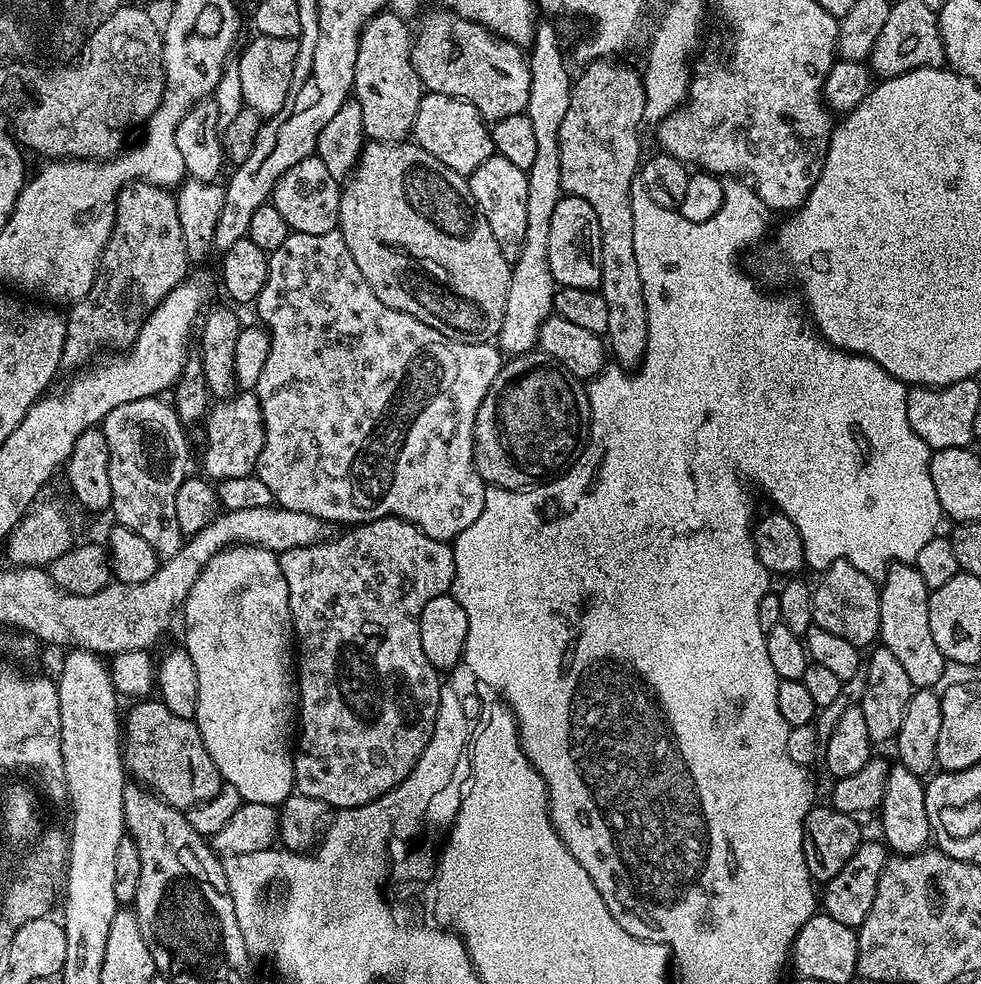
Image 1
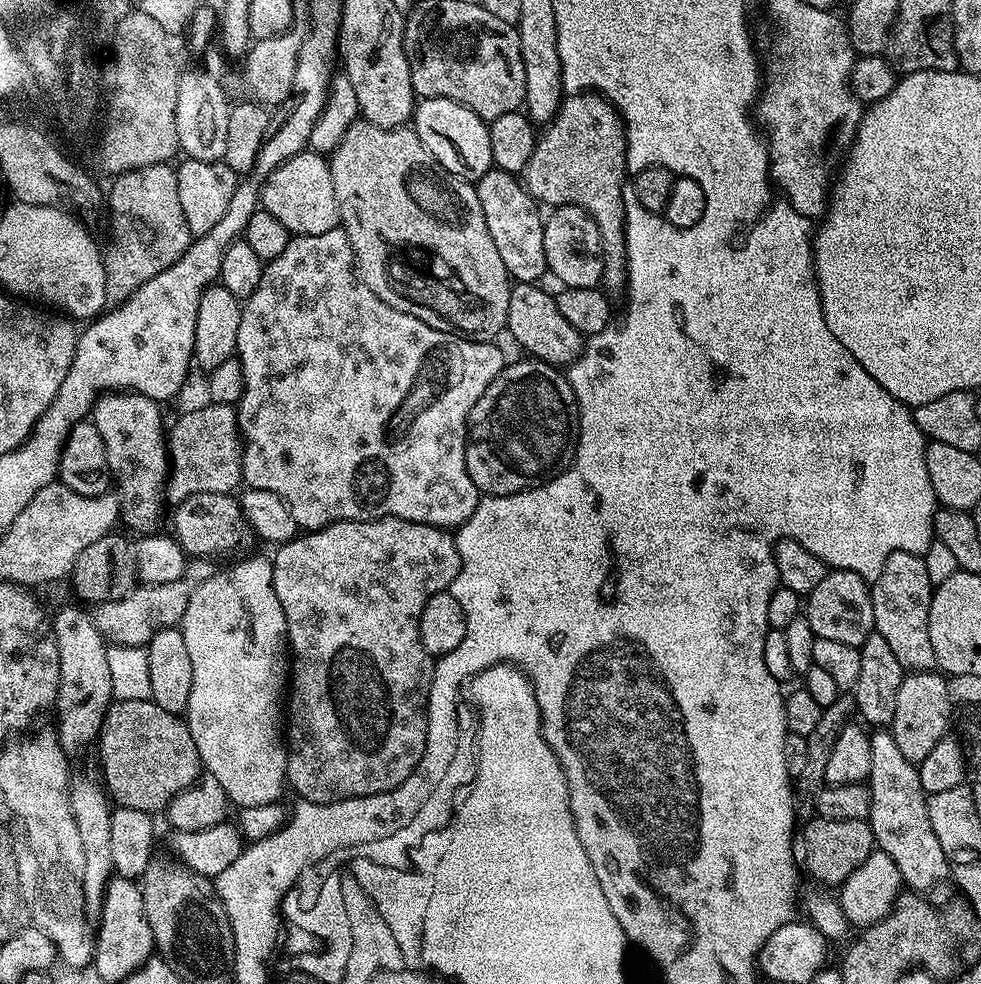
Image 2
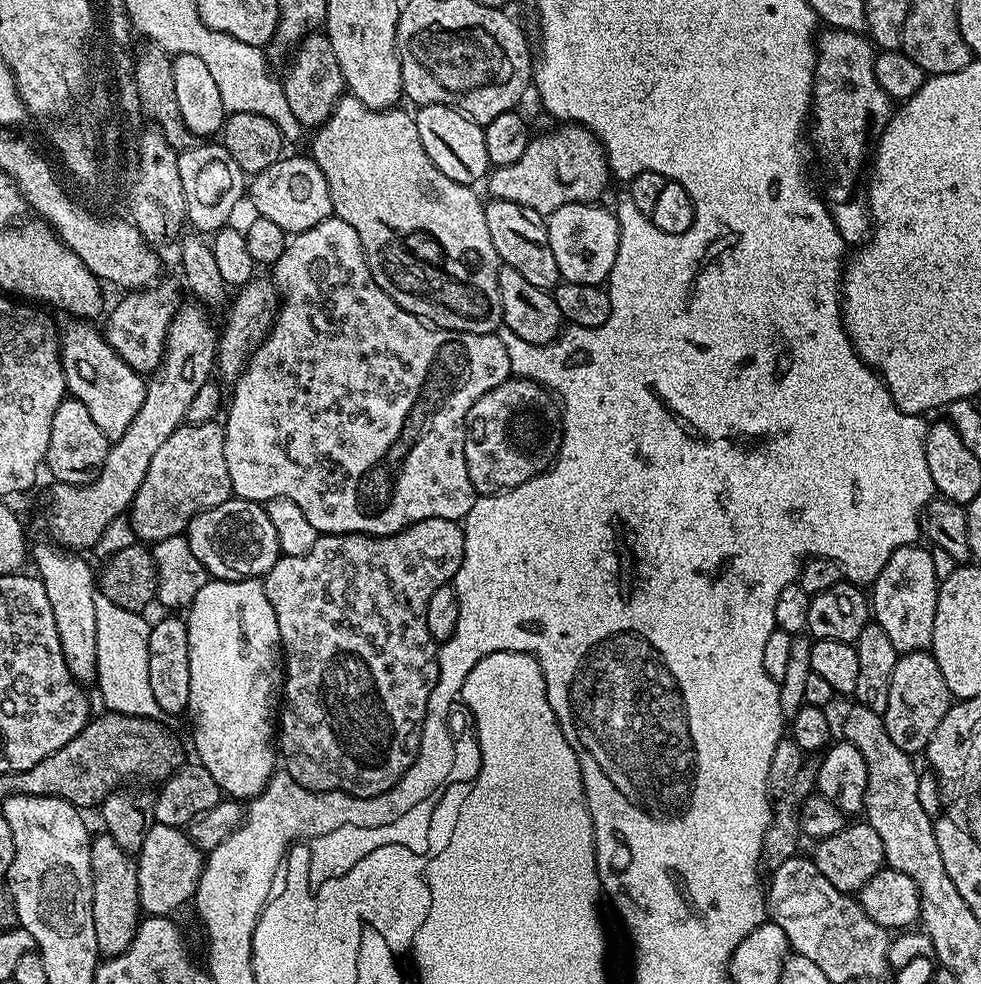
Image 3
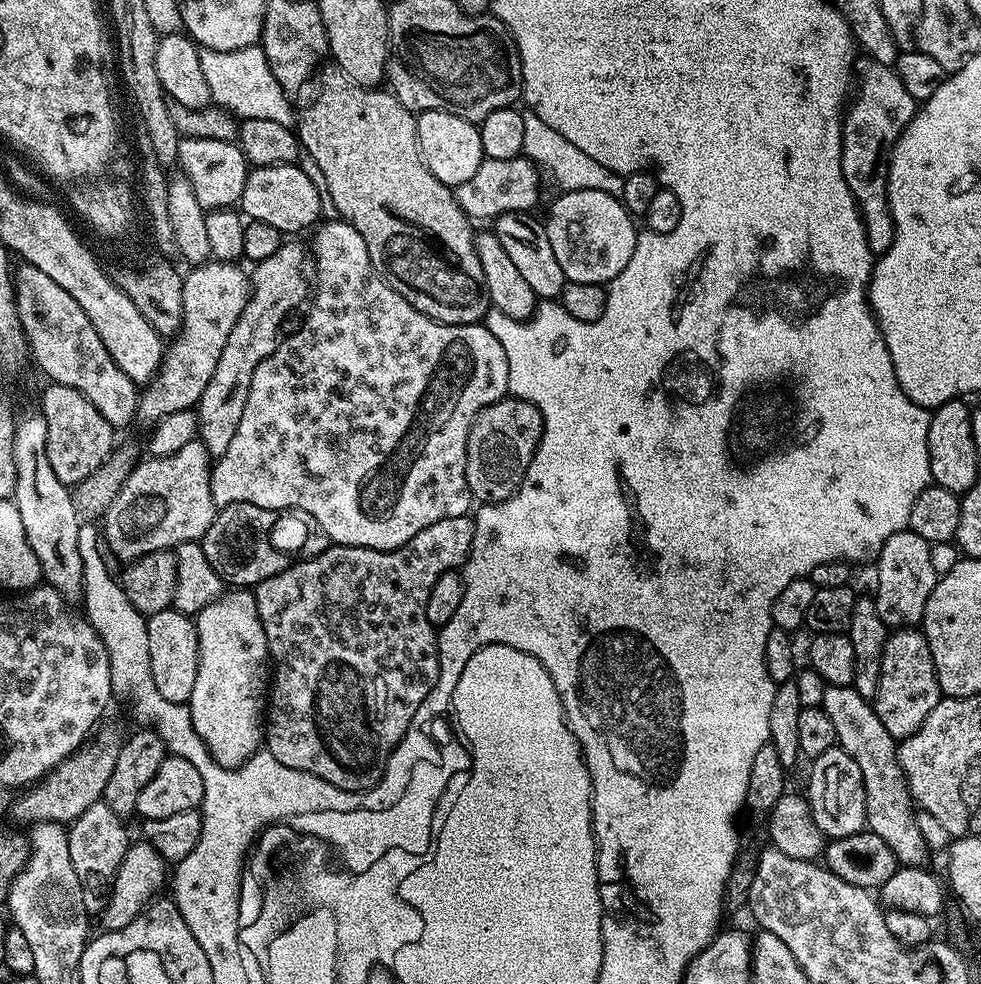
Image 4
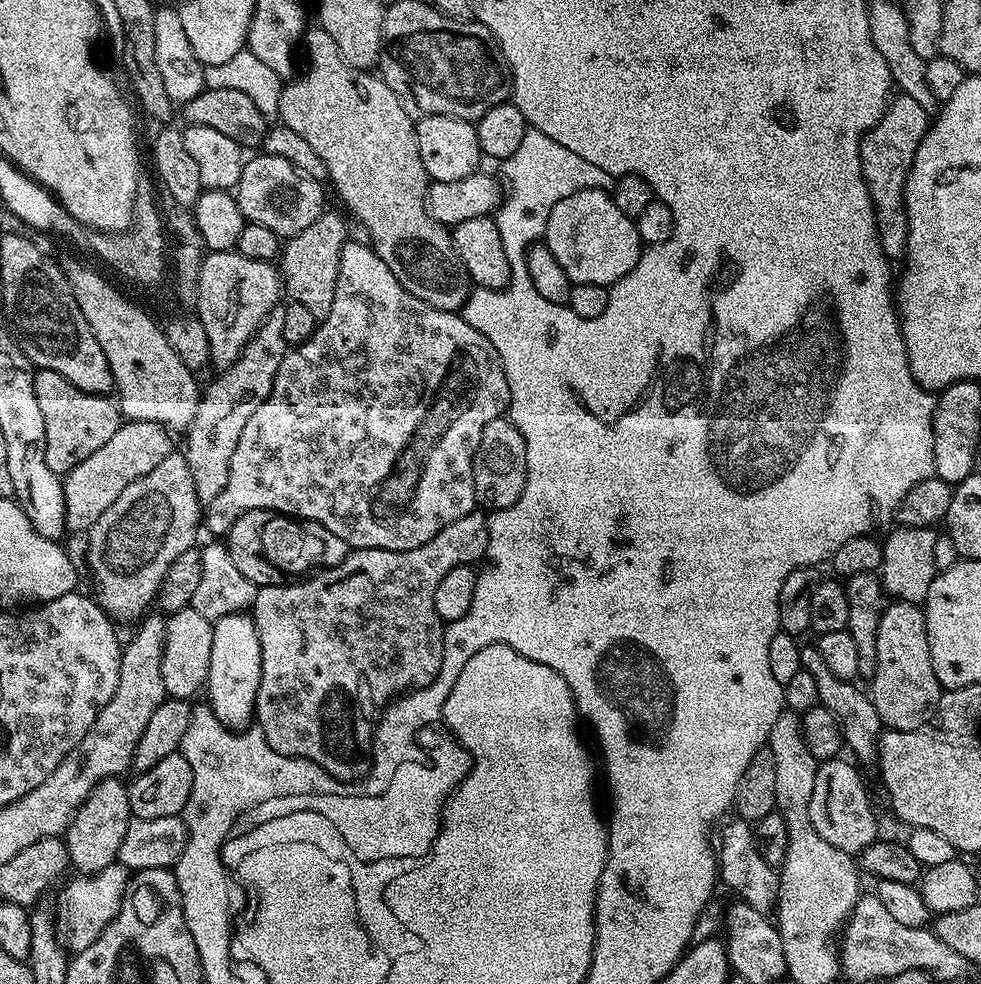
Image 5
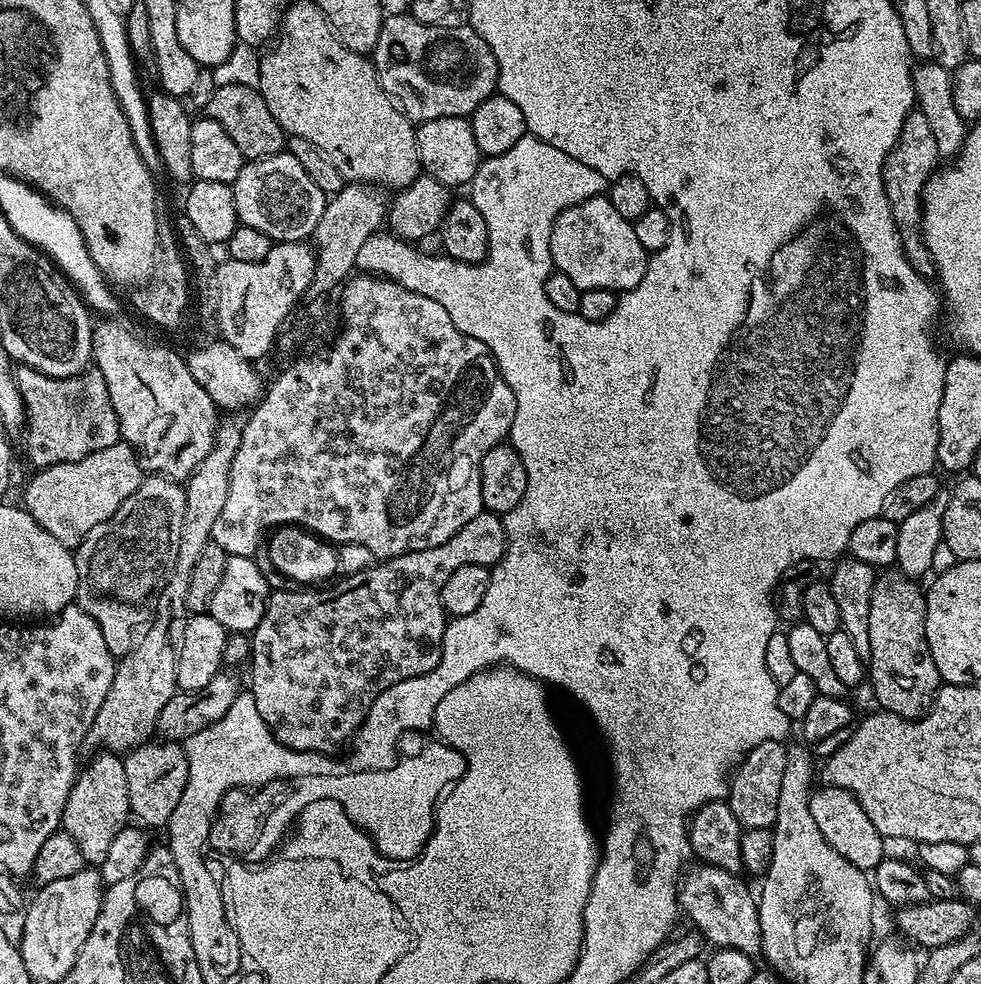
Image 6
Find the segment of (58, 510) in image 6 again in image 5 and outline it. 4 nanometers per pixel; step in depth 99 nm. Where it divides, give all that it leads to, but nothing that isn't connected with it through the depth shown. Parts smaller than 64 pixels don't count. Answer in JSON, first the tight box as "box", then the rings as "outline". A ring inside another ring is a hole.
{"box":[63,420,173,533],"outline":[[[128,420],[121,423],[118,430],[114,430],[110,442],[106,442],[106,446],[94,450],[94,454],[90,454],[90,458],[84,458],[82,462],[78,462],[78,466],[74,466],[74,470],[70,470],[67,476],[63,477],[64,482],[64,522],[69,533],[80,532],[87,533],[88,529],[94,526],[94,522],[98,522],[98,518],[110,506],[114,506],[114,498],[118,498],[118,494],[122,494],[122,490],[126,490],[126,486],[130,482],[134,482],[138,478],[142,478],[142,474],[150,474],[150,470],[154,470],[154,466],[158,466],[158,462],[162,462],[162,458],[173,455],[172,440],[169,429],[163,424],[155,424],[149,420]]]}

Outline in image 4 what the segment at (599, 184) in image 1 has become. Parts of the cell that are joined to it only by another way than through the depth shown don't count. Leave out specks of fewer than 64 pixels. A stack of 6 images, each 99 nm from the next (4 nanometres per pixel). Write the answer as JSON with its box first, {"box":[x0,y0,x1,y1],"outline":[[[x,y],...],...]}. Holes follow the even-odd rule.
{"box":[454,155,542,222],"outline":[[[523,155],[493,160],[485,158],[477,172],[455,188],[454,195],[458,206],[467,214],[469,220],[492,222],[507,212],[531,213],[532,207],[540,200],[540,178],[542,179],[540,168]]]}

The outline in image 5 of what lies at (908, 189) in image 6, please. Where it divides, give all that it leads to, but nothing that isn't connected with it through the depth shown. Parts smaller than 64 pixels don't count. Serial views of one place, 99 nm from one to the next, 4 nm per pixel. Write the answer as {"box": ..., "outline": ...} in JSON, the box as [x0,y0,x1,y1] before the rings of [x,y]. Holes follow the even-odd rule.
{"box":[860,94,930,262],"outline":[[[900,94],[889,103],[884,117],[868,131],[860,144],[860,161],[864,181],[876,211],[878,238],[882,242],[882,250],[892,262],[896,262],[896,259],[899,261],[908,251],[908,215],[904,205],[904,187],[914,162],[914,154],[918,154],[918,146],[929,127],[930,112],[914,102],[914,99]]]}

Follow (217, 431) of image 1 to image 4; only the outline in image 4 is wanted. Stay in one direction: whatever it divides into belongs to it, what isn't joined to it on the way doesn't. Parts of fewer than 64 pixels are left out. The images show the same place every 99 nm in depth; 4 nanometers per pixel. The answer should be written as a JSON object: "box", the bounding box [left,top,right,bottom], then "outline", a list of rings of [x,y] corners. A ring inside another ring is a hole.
{"box":[102,438,218,562],"outline":[[[199,438],[186,442],[186,446],[174,450],[174,454],[147,459],[141,459],[133,467],[102,517],[103,543],[109,553],[112,551],[123,562],[199,541],[218,511],[211,490],[214,457]]]}

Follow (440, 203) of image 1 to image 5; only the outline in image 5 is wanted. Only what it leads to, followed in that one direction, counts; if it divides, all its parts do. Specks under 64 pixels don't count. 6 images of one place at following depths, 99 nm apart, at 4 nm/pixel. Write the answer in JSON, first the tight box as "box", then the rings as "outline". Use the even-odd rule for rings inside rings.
{"box":[278,27,468,313],"outline":[[[309,27],[305,31],[302,48],[308,51],[308,65],[304,73],[302,68],[299,75],[283,85],[278,98],[279,123],[306,138],[314,154],[322,158],[322,166],[326,166],[327,179],[332,180],[333,190],[356,215],[357,222],[368,231],[370,247],[376,251],[378,258],[382,258],[382,262],[386,262],[386,266],[390,266],[390,274],[394,274],[394,278],[398,278],[398,282],[402,282],[414,298],[422,298],[422,302],[443,312],[459,313],[468,301],[468,271],[462,266],[452,245],[451,231],[428,212],[426,193],[430,181],[418,154],[414,118],[379,75],[350,66],[350,62],[341,58],[334,38],[330,38],[324,28]]]}

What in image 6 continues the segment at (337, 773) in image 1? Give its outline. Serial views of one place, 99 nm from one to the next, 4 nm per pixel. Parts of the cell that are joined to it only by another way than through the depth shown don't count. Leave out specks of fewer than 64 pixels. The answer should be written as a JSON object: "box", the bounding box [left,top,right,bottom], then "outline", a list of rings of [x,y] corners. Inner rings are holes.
{"box":[250,510,505,754],"outline":[[[485,510],[470,518],[454,538],[446,538],[442,546],[389,556],[371,568],[344,576],[327,586],[296,592],[273,591],[262,622],[258,622],[250,634],[250,691],[258,714],[262,714],[262,722],[270,726],[274,738],[287,748],[303,752],[332,754],[339,744],[347,745],[360,731],[360,723],[378,693],[394,686],[394,682],[421,676],[438,666],[446,623],[440,587],[446,578],[450,578],[458,566],[497,564],[504,557],[505,546],[503,519]]]}

